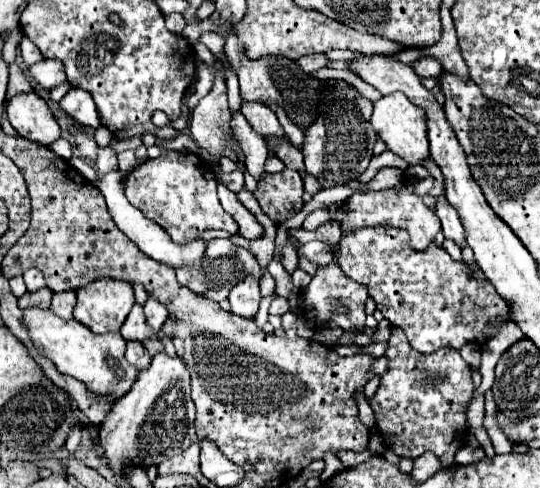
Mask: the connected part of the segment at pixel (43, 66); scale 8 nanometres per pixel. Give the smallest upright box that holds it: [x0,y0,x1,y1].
[27,59,65,89]

